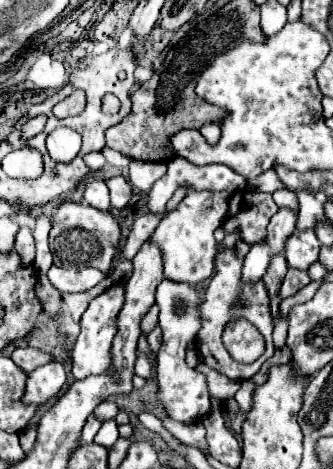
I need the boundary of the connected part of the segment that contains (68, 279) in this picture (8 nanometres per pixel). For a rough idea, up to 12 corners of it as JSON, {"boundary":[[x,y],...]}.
{"boundary":[[89,266],[48,270],[60,292],[84,292],[102,282]]}

